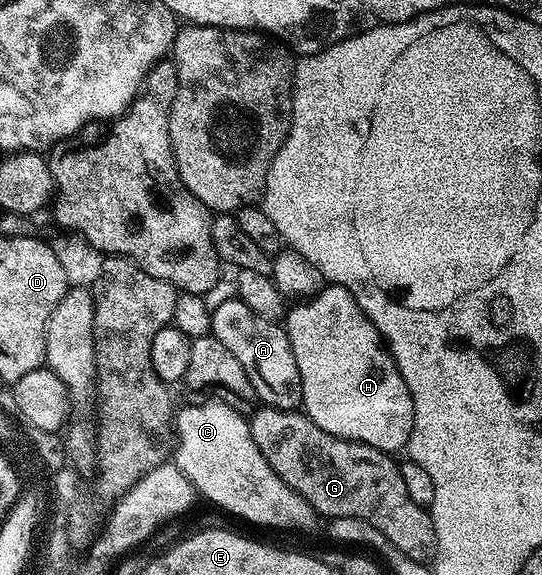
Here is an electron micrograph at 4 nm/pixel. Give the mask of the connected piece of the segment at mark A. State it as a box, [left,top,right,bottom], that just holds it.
[210,297,302,411]

